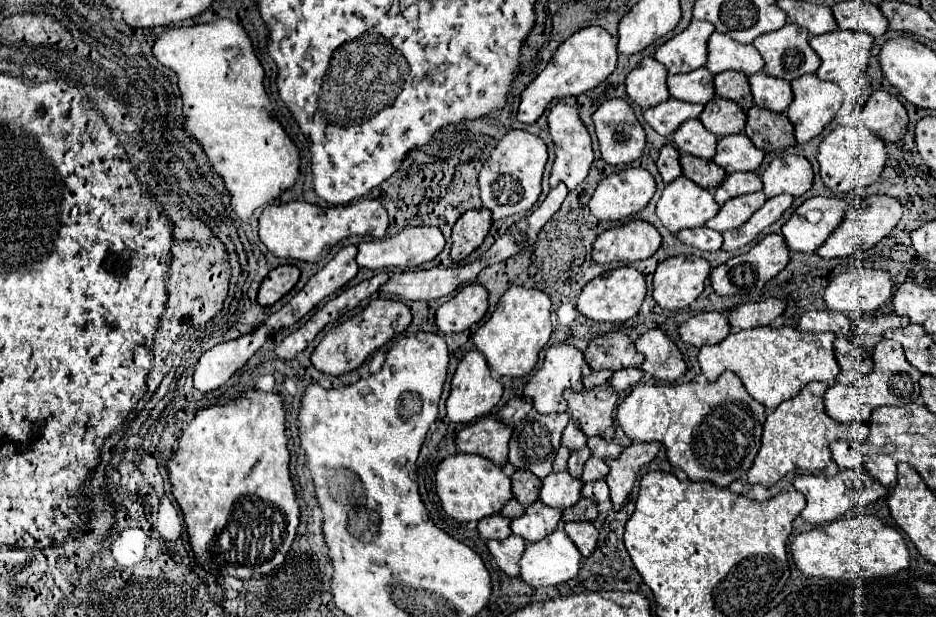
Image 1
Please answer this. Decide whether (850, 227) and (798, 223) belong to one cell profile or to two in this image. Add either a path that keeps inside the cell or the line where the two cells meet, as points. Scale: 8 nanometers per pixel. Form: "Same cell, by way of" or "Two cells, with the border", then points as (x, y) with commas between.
Two cells, with the border (816, 252), (828, 240), (828, 237), (838, 228), (838, 225), (840, 225), (842, 219), (844, 218), (845, 212), (849, 209), (850, 203)

